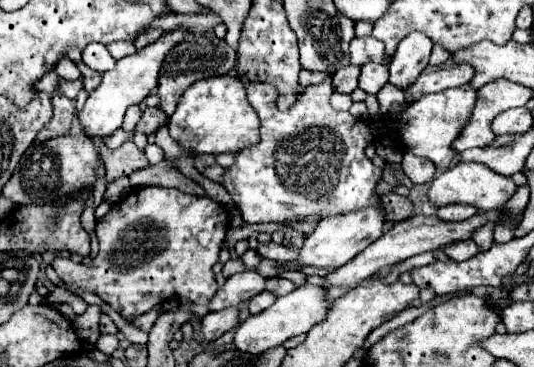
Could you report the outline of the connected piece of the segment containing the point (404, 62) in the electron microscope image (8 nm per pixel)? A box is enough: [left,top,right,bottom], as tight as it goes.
[390,33,432,89]

